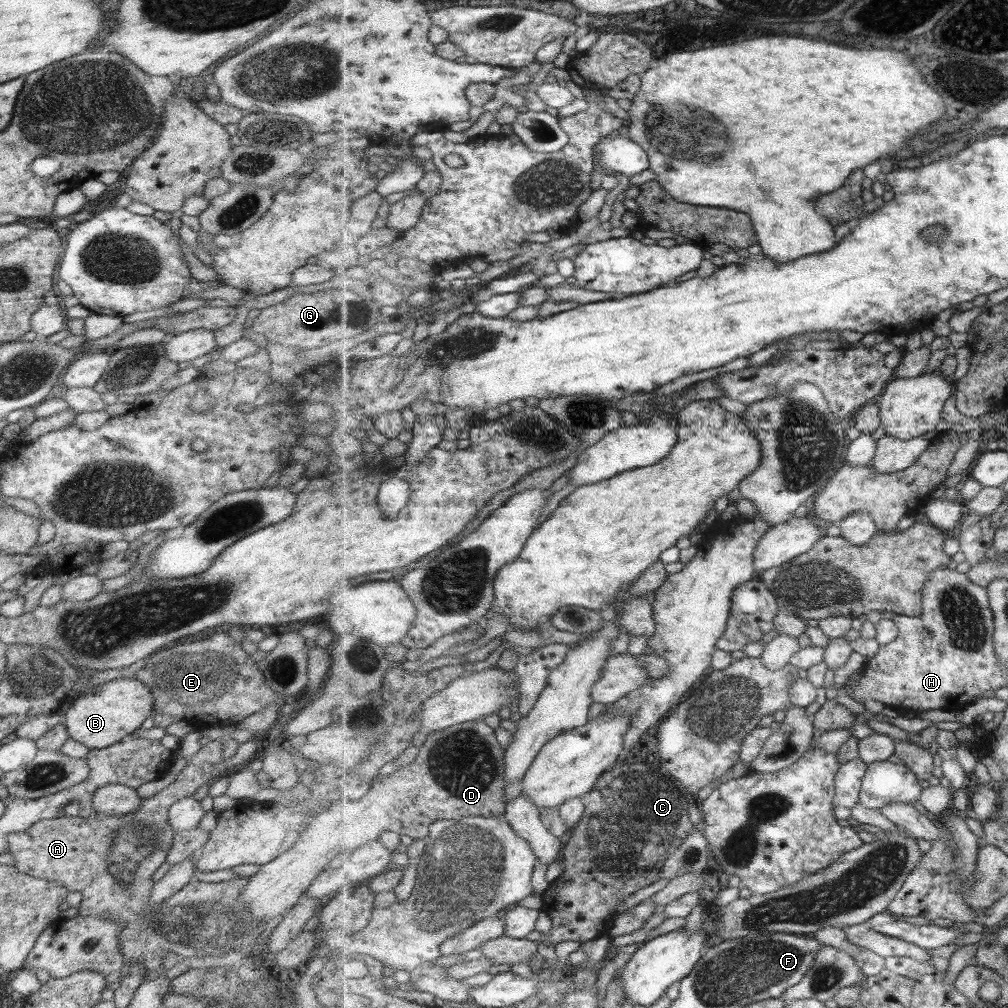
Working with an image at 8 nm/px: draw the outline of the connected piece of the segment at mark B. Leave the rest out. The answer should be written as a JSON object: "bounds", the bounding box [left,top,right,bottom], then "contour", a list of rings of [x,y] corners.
{"bounds":[64,678,155,749],"contour":[[[120,678],[102,684],[88,694],[75,698],[64,716],[69,738],[92,749],[104,749],[121,742],[140,729],[142,723],[153,716],[155,710],[152,690],[136,679]]]}

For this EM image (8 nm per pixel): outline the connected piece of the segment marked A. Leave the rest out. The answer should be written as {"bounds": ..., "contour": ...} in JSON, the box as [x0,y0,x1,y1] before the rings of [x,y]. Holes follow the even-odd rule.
{"bounds":[6,739,266,971],"contour":[[[220,739],[208,742],[206,745],[202,745],[202,748],[200,748],[200,750],[198,750],[194,756],[187,758],[188,763],[186,763],[185,767],[177,774],[176,780],[165,787],[162,791],[159,791],[156,795],[143,798],[142,804],[140,804],[140,807],[138,807],[136,811],[132,811],[124,815],[114,816],[106,816],[98,813],[96,816],[90,818],[78,816],[40,820],[39,822],[36,822],[36,824],[32,824],[28,830],[7,834],[6,837],[9,842],[9,851],[14,855],[15,858],[14,866],[20,872],[33,876],[34,878],[62,883],[64,886],[66,886],[69,892],[75,890],[80,891],[83,894],[83,901],[79,906],[80,916],[102,916],[103,918],[111,918],[111,920],[115,920],[115,923],[121,926],[121,931],[119,934],[119,947],[121,948],[122,955],[124,955],[124,963],[127,965],[127,967],[134,963],[136,965],[144,965],[144,969],[146,970],[159,971],[162,967],[162,962],[165,958],[165,955],[167,955],[169,952],[174,952],[174,954],[178,955],[179,958],[187,961],[191,958],[204,959],[206,969],[218,968],[220,965],[228,968],[234,968],[237,965],[253,968],[259,962],[254,962],[254,960],[252,960],[254,957],[248,957],[248,954],[253,950],[253,946],[255,946],[258,936],[264,932],[266,924],[257,921],[251,915],[249,908],[241,901],[240,895],[243,893],[243,888],[248,884],[249,877],[240,877],[213,883],[194,879],[186,884],[186,886],[180,887],[175,893],[172,893],[170,896],[166,897],[162,902],[159,902],[159,905],[155,909],[151,909],[151,906],[148,904],[148,902],[151,902],[151,890],[155,884],[155,882],[152,881],[152,875],[163,862],[167,862],[167,854],[169,852],[169,848],[173,844],[174,835],[176,834],[174,829],[170,827],[168,811],[170,811],[170,807],[172,807],[175,802],[194,794],[196,790],[200,788],[200,786],[204,786],[204,784],[213,782],[219,777],[222,777],[222,774],[224,774],[224,771],[227,769],[227,766],[224,763],[223,751],[224,744],[222,744]],[[207,763],[214,765],[213,771],[210,773],[200,772],[200,768]]]}

